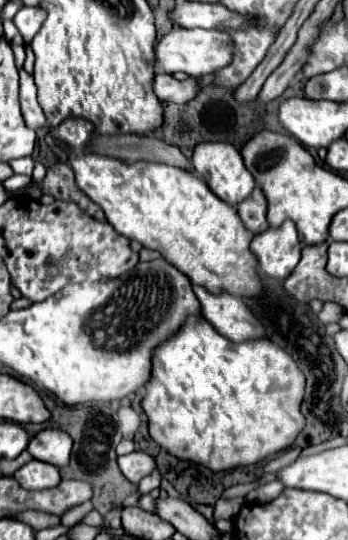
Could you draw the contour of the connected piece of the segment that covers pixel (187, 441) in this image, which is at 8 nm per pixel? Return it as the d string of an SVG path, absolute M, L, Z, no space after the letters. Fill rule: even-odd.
M189 317L179 333L155 349L153 375L145 393L141 407L149 417L149 435L153 441L173 457L193 461L215 473L255 465L291 447L305 427L305 415L301 415L305 375L293 357L267 339L233 343L199 317Z

